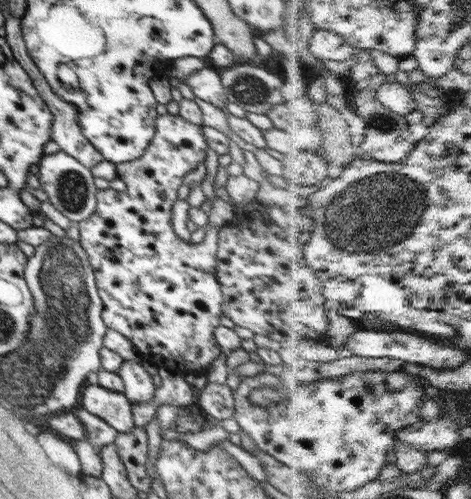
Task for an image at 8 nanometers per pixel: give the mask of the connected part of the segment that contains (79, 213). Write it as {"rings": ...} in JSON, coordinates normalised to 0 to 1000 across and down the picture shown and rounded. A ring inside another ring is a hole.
{"rings":[[[132,301],[117,309],[91,313],[81,327],[87,379],[98,383],[104,405],[151,445],[163,447],[187,439],[206,417],[208,379],[191,339],[178,335],[163,319]]]}

